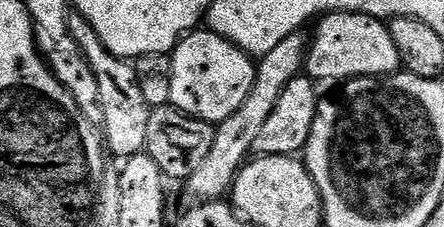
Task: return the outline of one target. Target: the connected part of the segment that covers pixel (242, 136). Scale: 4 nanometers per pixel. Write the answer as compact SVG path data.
M299 31L288 35L284 43L278 44L273 51L268 51L268 55L260 58L256 65L252 91L248 91L248 99L244 99L241 107L233 115L228 115L228 119L217 122L212 147L204 163L200 163L200 167L196 167L196 171L192 171L192 175L184 182L187 195L194 197L190 199L198 203L220 201L233 190L238 172L254 153L254 144L264 122L272 115L280 95L284 95L284 87L288 87L288 83L292 83L292 79L296 79L303 72L307 48L307 34Z

